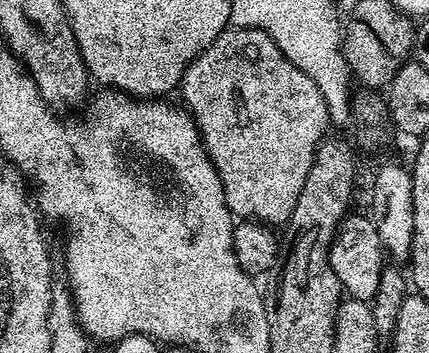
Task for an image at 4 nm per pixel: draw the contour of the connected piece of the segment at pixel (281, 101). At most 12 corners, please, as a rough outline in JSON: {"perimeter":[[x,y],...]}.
{"perimeter":[[232,26],[182,102],[232,216],[286,224],[328,134],[321,89]]}

